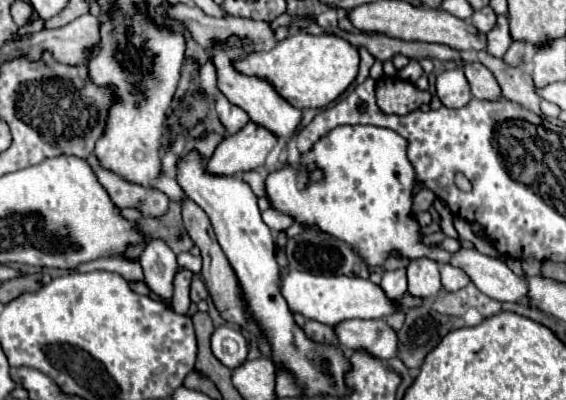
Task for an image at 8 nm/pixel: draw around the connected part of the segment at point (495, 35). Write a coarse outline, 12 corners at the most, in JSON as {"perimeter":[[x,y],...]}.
{"perimeter":[[507,16],[487,32],[487,52],[503,56],[511,44]]}

